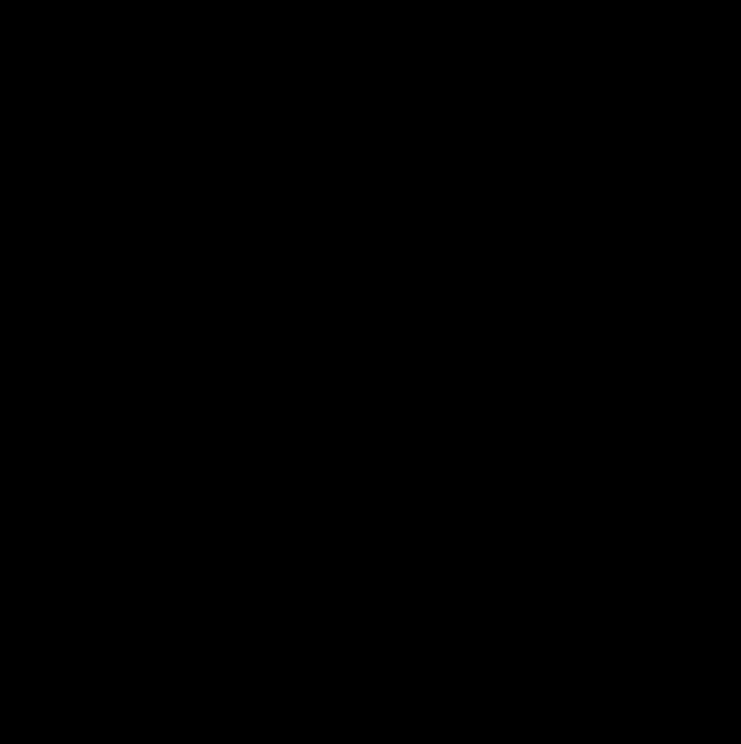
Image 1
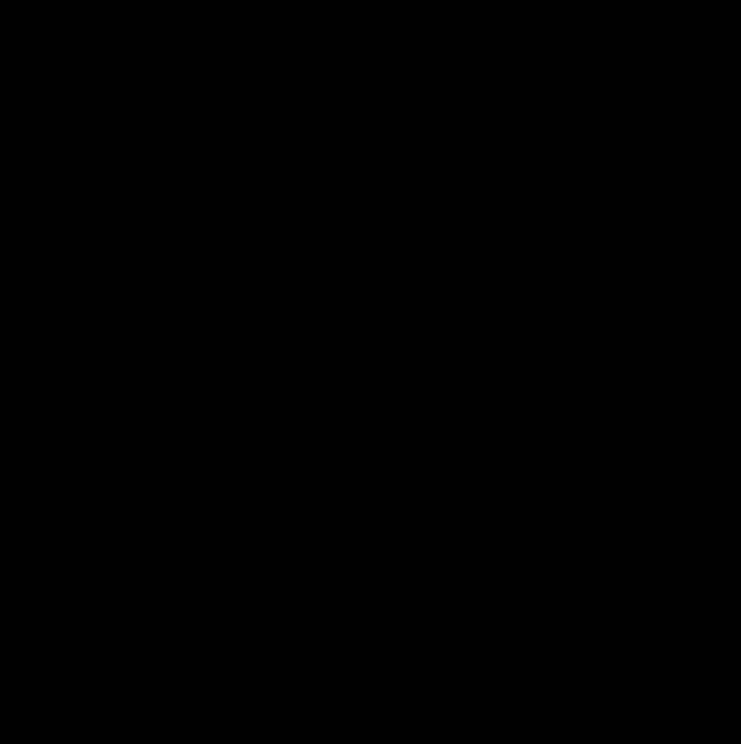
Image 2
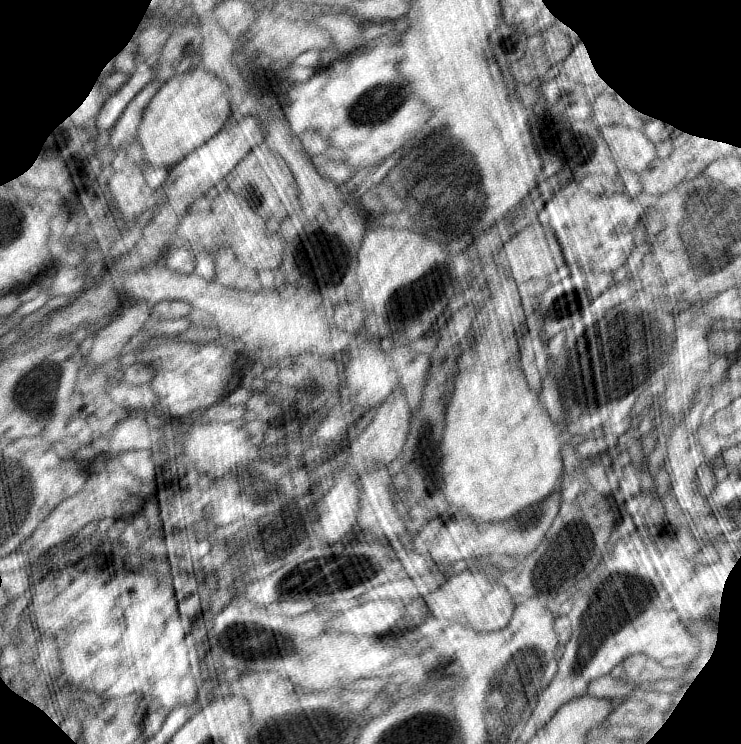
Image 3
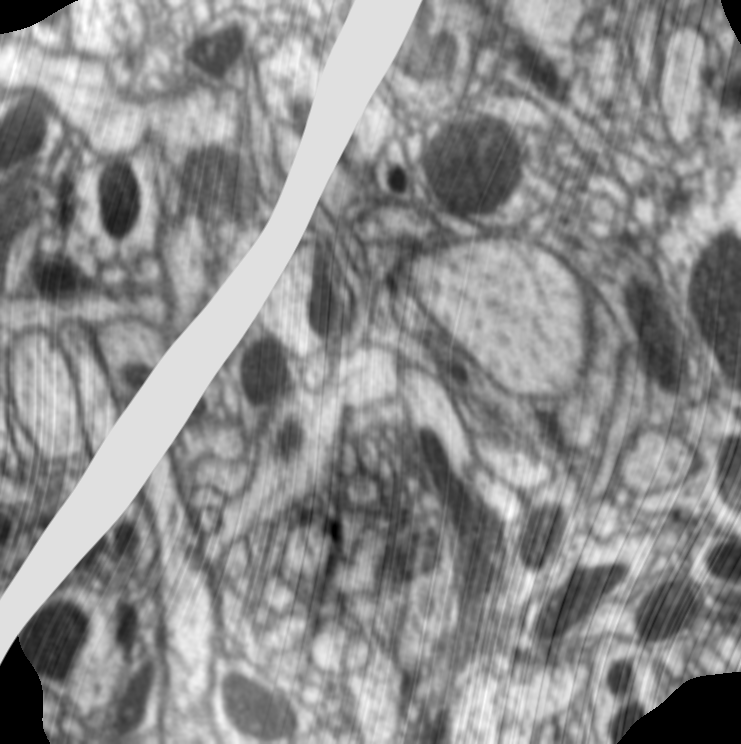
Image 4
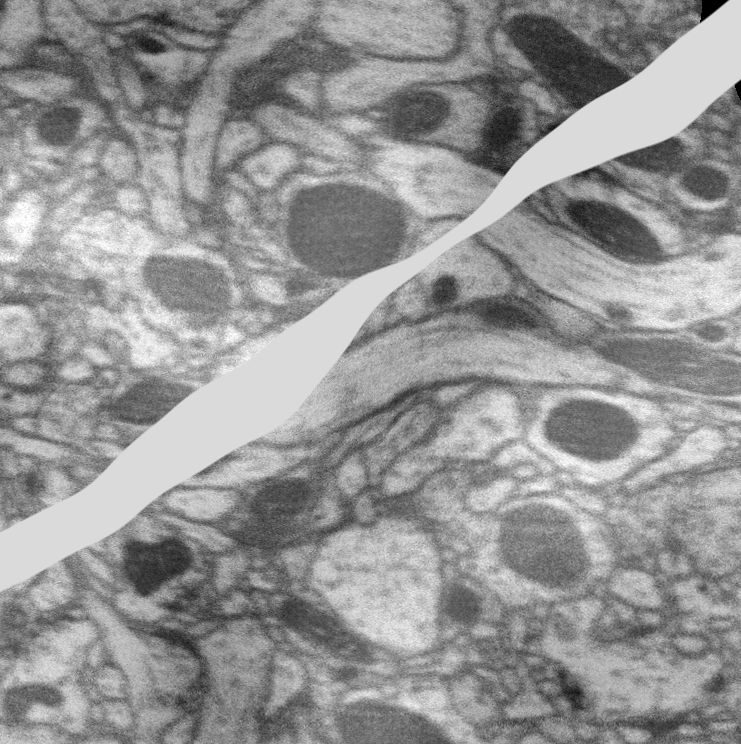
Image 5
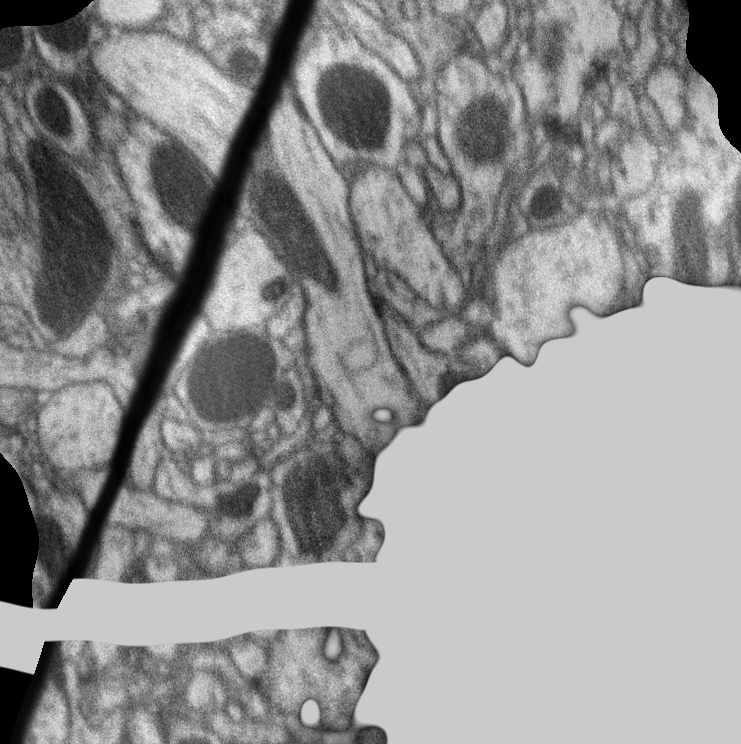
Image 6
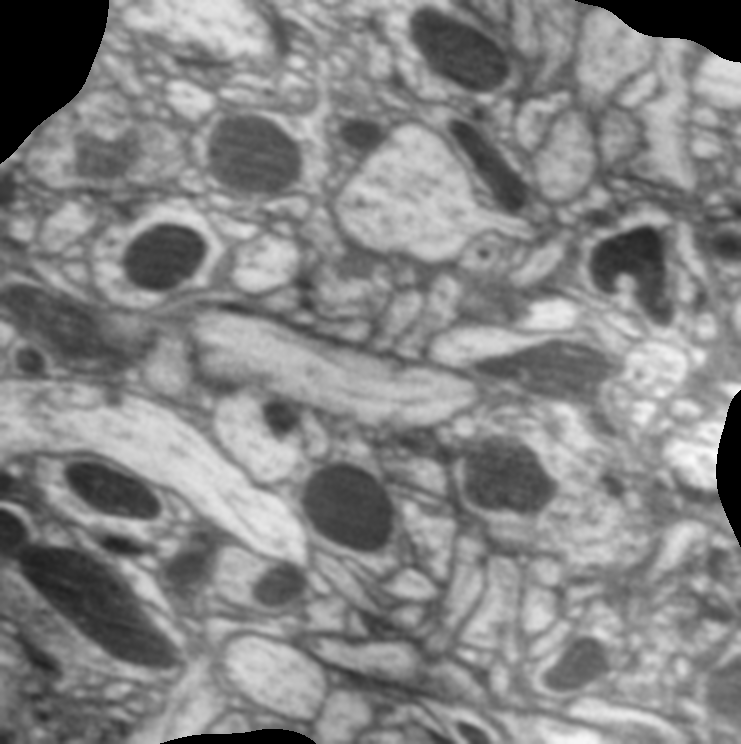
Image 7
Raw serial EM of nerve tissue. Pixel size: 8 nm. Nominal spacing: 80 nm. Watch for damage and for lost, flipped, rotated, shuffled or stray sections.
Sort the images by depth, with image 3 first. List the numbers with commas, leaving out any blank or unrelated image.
3, 4, 7, 5, 6

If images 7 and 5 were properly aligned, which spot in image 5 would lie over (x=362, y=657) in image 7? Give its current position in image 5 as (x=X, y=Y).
(x=286, y=66)

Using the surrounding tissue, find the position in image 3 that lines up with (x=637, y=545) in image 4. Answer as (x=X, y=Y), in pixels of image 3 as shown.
(x=372, y=654)

